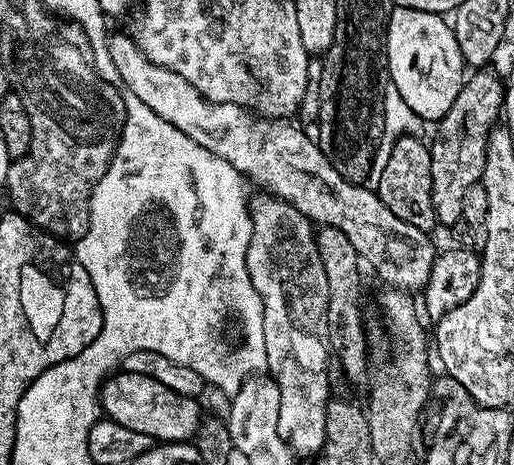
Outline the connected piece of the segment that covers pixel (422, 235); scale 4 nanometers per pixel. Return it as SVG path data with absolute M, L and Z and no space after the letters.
M110 33L107 38L109 46L109 58L113 61L113 66L117 69L117 74L121 77L120 85L132 97L143 100L155 116L167 120L183 136L191 136L195 144L207 148L215 156L227 160L243 175L250 183L258 182L258 187L264 188L268 193L276 194L282 202L290 202L295 209L303 212L318 227L330 226L339 228L351 244L355 244L357 257L373 265L373 270L385 281L384 285L389 288L400 288L406 292L424 291L429 277L433 271L435 253L433 254L433 242L426 231L420 230L415 224L407 224L383 204L383 200L372 189L368 190L368 185L348 182L327 160L327 156L322 152L320 145L312 137L309 138L297 126L292 126L289 120L274 120L272 118L262 118L256 113L250 112L246 107L236 106L233 102L212 102L207 100L179 72L171 72L151 60L138 48L128 33Z

